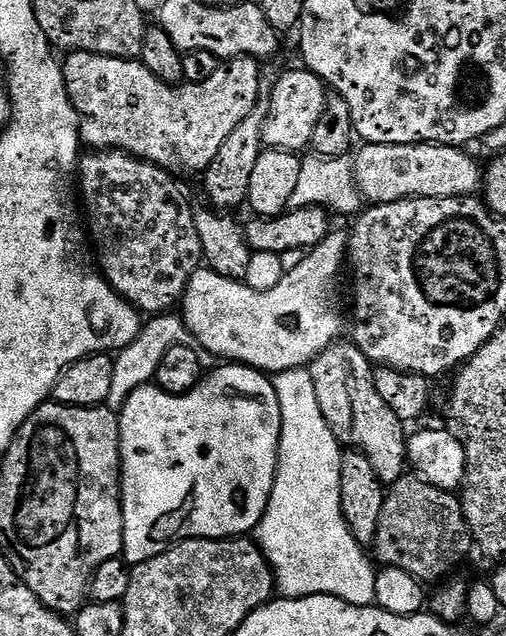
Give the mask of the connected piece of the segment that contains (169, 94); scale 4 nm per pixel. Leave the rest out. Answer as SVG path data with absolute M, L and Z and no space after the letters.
M84 51L70 52L61 66L69 101L79 114L84 148L124 151L172 173L206 172L229 133L253 113L261 94L260 60L246 57L220 62L209 81L182 85L161 81L141 61Z

